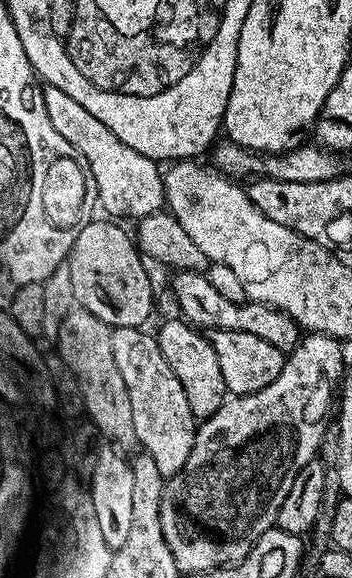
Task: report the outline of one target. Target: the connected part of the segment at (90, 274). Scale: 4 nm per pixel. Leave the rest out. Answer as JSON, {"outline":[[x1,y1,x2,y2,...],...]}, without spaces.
{"outline":[[94,221,80,228,69,252,67,266,71,269,77,303,112,328,144,328,153,311,155,292,145,272,142,252,120,222,106,222]]}

